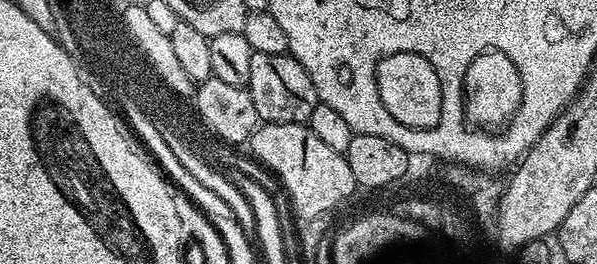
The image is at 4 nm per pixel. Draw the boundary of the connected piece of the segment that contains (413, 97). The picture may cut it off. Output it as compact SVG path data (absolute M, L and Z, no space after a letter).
M415 51L391 55L387 63L379 61L375 66L375 81L381 102L398 123L407 127L425 129L439 126L442 110L443 80L437 69Z

